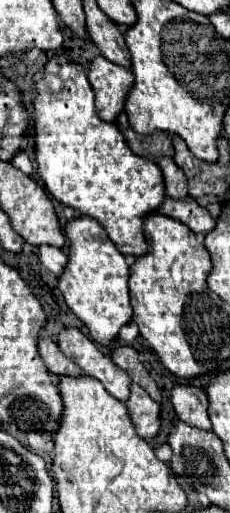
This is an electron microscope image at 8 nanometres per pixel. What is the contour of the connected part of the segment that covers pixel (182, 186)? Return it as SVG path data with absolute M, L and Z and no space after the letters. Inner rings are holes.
M158 158L156 164L162 168L164 174L164 182L166 182L166 194L170 198L186 198L188 196L188 182L186 182L186 174L174 164L172 158Z

